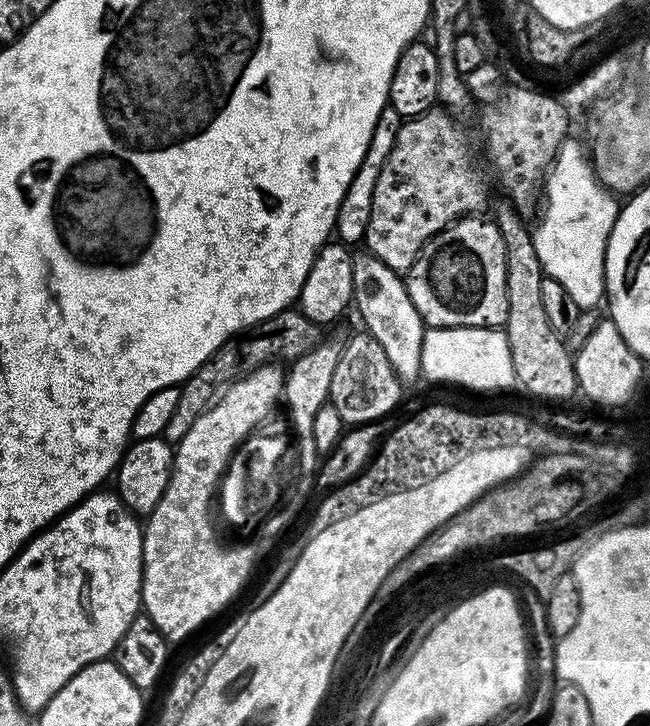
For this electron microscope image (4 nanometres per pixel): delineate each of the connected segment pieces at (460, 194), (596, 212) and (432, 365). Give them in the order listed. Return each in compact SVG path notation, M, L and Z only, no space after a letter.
M433 106L428 112L424 112L420 116L413 116L403 121L404 125L396 128L396 141L390 150L390 154L386 158L386 162L382 166L382 170L378 174L378 182L374 182L374 198L372 199L372 209L370 210L370 222L368 228L364 231L364 240L366 241L367 251L372 252L382 262L386 262L386 266L390 266L390 270L401 274L407 273L408 267L416 264L416 256L422 250L422 246L433 236L438 234L444 228L449 228L456 220L462 219L464 216L483 213L484 207L488 204L488 188L484 185L484 180L480 177L480 172L476 169L476 160L468 153L468 140L464 137L464 132L456 124L452 113L445 112L439 106Z
M567 139L557 152L542 186L542 218L533 231L535 249L545 275L558 281L582 310L605 297L605 248L620 209L619 202L595 178L581 144Z
M429 327L422 342L420 370L423 379L441 380L476 392L496 392L516 384L514 362L510 362L510 346L499 328Z

